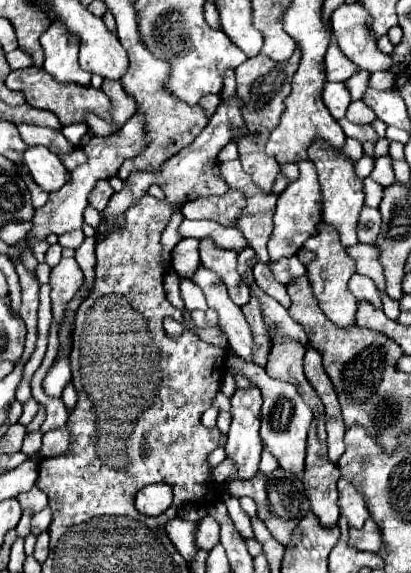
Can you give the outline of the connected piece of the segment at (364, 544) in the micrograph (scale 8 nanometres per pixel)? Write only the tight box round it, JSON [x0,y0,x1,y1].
[348,519,382,553]

